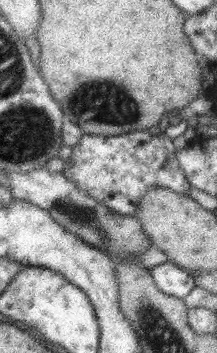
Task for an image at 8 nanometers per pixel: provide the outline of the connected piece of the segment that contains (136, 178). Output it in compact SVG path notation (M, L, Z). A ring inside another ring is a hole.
M147 130L132 131L121 135L102 136L83 133L80 139L71 145L71 153L67 157L61 174L73 181L75 188L88 197L93 197L98 203L110 207L111 211L120 215L132 216L135 212L135 203L149 187L161 187L170 191L186 194L190 187L183 170L178 165L176 149L173 141L163 133L150 135Z

